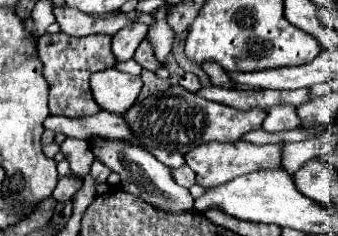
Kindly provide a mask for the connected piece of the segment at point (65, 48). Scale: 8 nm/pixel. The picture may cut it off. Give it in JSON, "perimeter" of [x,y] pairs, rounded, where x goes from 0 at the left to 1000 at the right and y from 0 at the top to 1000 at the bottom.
{"perimeter":[[[186,136],[127,144],[109,178],[109,237],[127,263],[127,331],[145,356],[145,475],[154,487],[243,500],[299,475],[269,407],[263,322],[275,305],[328,288],[346,263],[328,220],[328,153],[281,144],[251,161],[216,161]]]}

